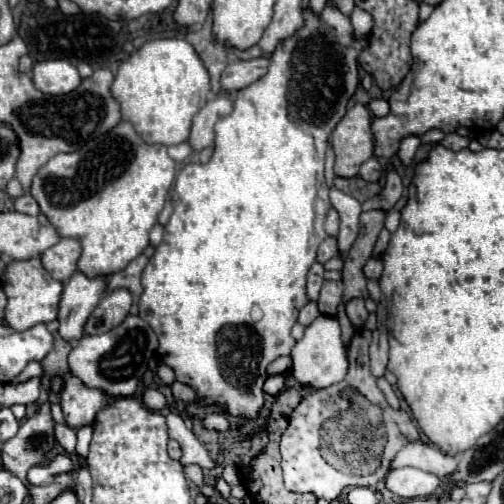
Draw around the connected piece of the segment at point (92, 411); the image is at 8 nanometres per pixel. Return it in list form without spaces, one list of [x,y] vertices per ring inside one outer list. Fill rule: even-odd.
[[[67,375],[65,387],[61,393],[61,409],[65,415],[65,423],[71,429],[81,429],[95,421],[99,409],[107,405],[109,397],[103,391],[85,387],[77,377]]]

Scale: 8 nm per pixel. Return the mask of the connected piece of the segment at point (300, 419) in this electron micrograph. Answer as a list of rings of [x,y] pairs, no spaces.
[[[355,331],[353,339],[347,345],[347,357],[349,357],[349,371],[341,383],[335,383],[321,391],[305,391],[301,403],[295,407],[295,411],[289,417],[289,427],[281,437],[281,465],[283,465],[283,479],[285,487],[293,493],[313,493],[317,499],[333,501],[339,497],[339,493],[345,487],[375,487],[389,471],[389,463],[395,457],[395,453],[411,443],[419,441],[419,429],[411,421],[409,413],[403,409],[391,411],[393,415],[393,433],[389,429],[389,435],[385,431],[383,413],[377,405],[371,405],[363,393],[375,393],[383,395],[375,383],[375,377],[369,369],[369,343],[371,343],[371,331]]]

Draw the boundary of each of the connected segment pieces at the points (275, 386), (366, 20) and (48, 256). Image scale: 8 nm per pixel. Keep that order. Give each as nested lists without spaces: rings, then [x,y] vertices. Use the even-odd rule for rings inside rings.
[[[271,375],[271,377],[267,377],[263,389],[265,389],[265,393],[269,393],[269,395],[275,397],[275,395],[279,395],[279,391],[281,391],[283,385],[285,385],[285,377],[283,375]]]
[[[355,7],[353,13],[351,13],[351,23],[355,27],[355,35],[363,37],[363,35],[367,35],[371,31],[373,17],[369,17],[369,13],[365,13],[365,9],[357,9]]]
[[[61,239],[57,245],[49,247],[41,255],[41,263],[53,279],[65,283],[77,271],[79,255],[81,255],[81,245],[77,239]]]

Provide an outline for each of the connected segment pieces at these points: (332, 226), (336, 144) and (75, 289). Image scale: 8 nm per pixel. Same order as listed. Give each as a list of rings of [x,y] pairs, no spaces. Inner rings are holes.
[[[331,209],[329,215],[327,215],[327,219],[325,219],[325,231],[327,231],[327,235],[331,235],[331,237],[335,237],[337,231],[339,231],[339,215],[337,215],[335,209]]]
[[[361,103],[349,109],[331,133],[331,143],[335,151],[335,173],[339,177],[355,177],[361,163],[373,157],[369,109]]]
[[[77,271],[69,283],[63,285],[57,317],[61,339],[73,341],[85,335],[85,321],[101,301],[105,287],[105,277],[89,279],[81,271]]]

